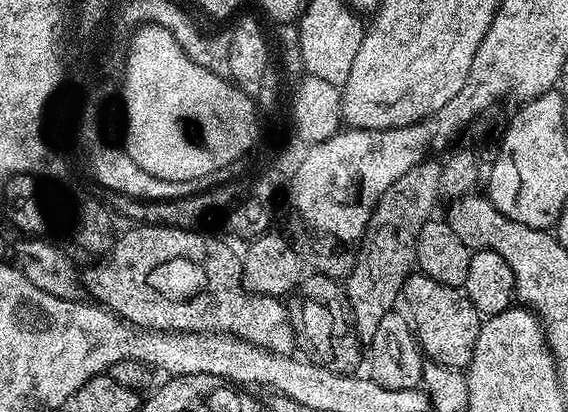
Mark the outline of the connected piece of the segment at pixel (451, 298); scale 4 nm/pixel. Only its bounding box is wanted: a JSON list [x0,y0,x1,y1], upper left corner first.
[403,272,482,370]

